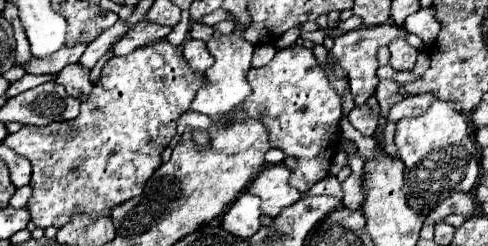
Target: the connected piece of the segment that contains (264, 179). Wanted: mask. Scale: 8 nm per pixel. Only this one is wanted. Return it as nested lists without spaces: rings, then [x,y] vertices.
[[[284,164],[266,166],[264,172],[260,172],[248,186],[248,192],[258,196],[262,200],[260,212],[276,218],[282,208],[292,206],[300,200],[300,192],[296,188],[290,188],[288,184],[290,170]]]

